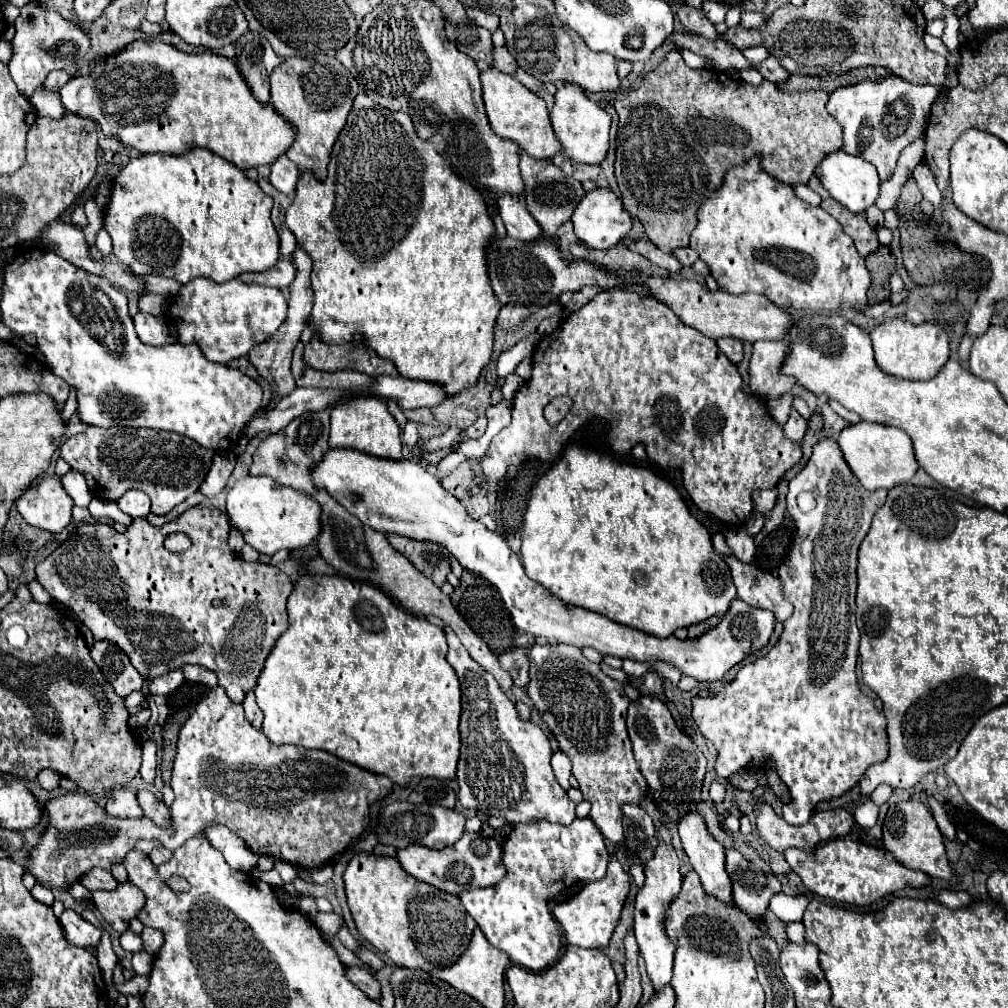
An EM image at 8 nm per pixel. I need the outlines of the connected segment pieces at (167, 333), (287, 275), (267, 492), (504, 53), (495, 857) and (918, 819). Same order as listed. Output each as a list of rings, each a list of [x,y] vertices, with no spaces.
[[[136,313],[134,325],[136,325],[136,333],[138,333],[140,341],[146,345],[164,347],[164,345],[178,341],[176,329],[164,317],[156,317],[156,315],[148,315],[148,313]]]
[[[280,257],[280,261],[272,269],[264,273],[242,273],[240,279],[244,283],[258,283],[258,285],[284,289],[284,287],[290,287],[290,283],[296,279],[296,269],[286,257]]]
[[[248,475],[236,481],[228,491],[226,513],[232,525],[242,531],[244,541],[264,555],[274,555],[282,549],[304,549],[312,545],[316,541],[316,533],[320,533],[320,507],[316,501],[312,501],[312,497],[304,497],[304,493],[296,493],[296,489],[278,485],[270,477]]]
[[[506,47],[494,49],[494,67],[486,69],[480,75],[486,115],[490,119],[490,127],[494,129],[494,133],[504,139],[516,141],[528,155],[532,155],[536,159],[546,159],[546,157],[556,155],[560,151],[560,141],[556,141],[556,135],[552,133],[552,123],[548,121],[546,101],[540,99],[538,95],[534,95],[530,89],[526,89],[524,85],[520,85],[520,81],[516,81],[512,77],[516,73],[518,65]]]
[[[464,833],[460,843],[448,845],[444,849],[428,849],[424,845],[410,845],[396,851],[396,859],[412,877],[438,887],[440,891],[460,895],[476,887],[492,887],[506,873],[500,861],[500,843],[484,833]]]
[[[908,799],[902,803],[890,805],[884,825],[882,825],[882,843],[884,843],[884,849],[888,849],[904,867],[924,871],[928,875],[946,879],[948,883],[954,881],[954,873],[946,859],[942,833],[934,821],[930,809],[924,803],[920,803],[916,799]]]

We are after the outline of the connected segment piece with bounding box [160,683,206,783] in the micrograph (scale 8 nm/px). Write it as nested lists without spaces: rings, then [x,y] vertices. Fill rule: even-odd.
[[[184,683],[178,691],[168,695],[170,715],[168,715],[166,725],[162,729],[166,745],[164,745],[164,761],[160,765],[164,783],[170,783],[170,771],[172,771],[172,761],[174,761],[174,755],[176,755],[176,737],[178,737],[180,725],[184,725],[184,721],[190,717],[192,709],[194,709],[194,705],[204,695],[206,695],[206,687],[196,685],[196,683]]]

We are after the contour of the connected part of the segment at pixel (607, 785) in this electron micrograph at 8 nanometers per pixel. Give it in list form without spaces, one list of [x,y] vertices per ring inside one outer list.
[[[534,645],[528,659],[528,697],[556,737],[560,751],[570,757],[572,775],[578,779],[584,799],[592,805],[592,821],[608,841],[620,843],[624,839],[622,805],[640,805],[648,791],[626,731],[626,711],[632,701],[618,681],[610,679],[596,663],[590,663],[574,645]]]

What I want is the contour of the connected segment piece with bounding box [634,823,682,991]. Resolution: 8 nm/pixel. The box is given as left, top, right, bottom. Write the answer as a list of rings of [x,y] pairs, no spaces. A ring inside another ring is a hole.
[[[668,823],[660,825],[658,831],[660,837],[660,849],[656,849],[654,859],[648,863],[646,867],[646,885],[644,889],[638,891],[636,895],[636,909],[634,909],[634,917],[636,917],[636,925],[634,925],[634,933],[636,933],[636,941],[640,947],[640,955],[646,961],[646,971],[654,983],[654,989],[662,989],[666,983],[670,983],[672,979],[672,957],[674,957],[674,943],[670,941],[668,933],[664,933],[664,921],[668,917],[668,905],[672,901],[672,897],[676,897],[676,893],[680,893],[680,885],[682,885],[682,875],[680,875],[680,861],[676,857],[674,847],[670,845],[670,829]]]

